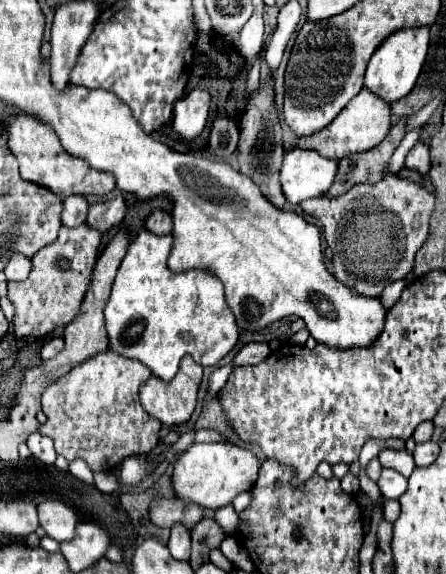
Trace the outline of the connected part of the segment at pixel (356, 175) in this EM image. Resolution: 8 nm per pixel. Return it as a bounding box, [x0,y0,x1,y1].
[324,118,404,198]

